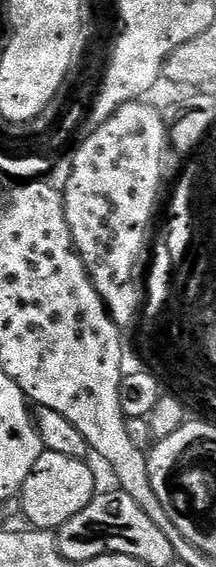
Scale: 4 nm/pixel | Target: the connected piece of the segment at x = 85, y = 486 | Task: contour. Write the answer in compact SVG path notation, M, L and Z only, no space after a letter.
M45 453L34 463L34 471L26 479L18 496L22 499L23 520L31 528L55 531L61 529L74 515L81 513L98 492L96 477L87 460L70 459L70 455Z

